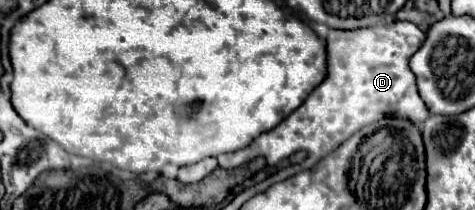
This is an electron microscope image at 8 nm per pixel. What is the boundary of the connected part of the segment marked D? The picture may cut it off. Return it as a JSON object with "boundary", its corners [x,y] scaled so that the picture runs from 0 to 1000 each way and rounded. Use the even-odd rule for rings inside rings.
{"boundary":[[[859,100],[771,129],[766,148],[695,148],[686,176],[691,357],[682,367],[682,395],[674,395],[644,462],[644,481],[573,624],[543,643],[514,710],[463,738],[459,786],[501,795],[552,738],[560,748],[564,795],[577,795],[627,710],[644,710],[648,767],[661,786],[712,710],[749,624],[779,586],[804,576],[808,557],[863,567],[863,586],[888,595],[905,538],[880,452],[859,290],[884,233],[893,186],[897,167]]]}

